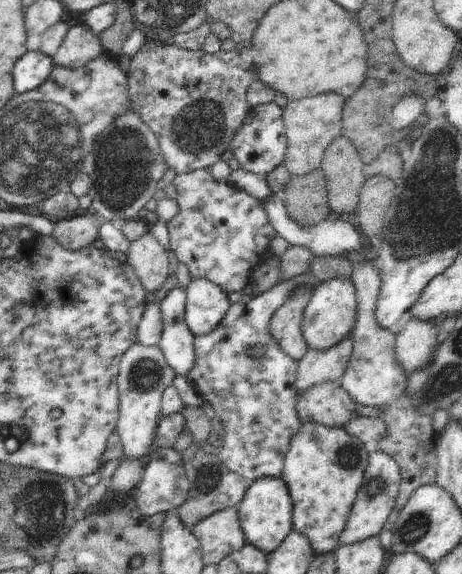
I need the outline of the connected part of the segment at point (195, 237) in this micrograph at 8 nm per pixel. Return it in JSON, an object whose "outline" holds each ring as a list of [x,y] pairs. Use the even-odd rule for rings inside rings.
{"outline":[[[208,168],[195,170],[190,174],[178,174],[171,185],[178,191],[176,201],[180,209],[167,222],[167,226],[170,247],[178,262],[188,267],[191,280],[200,277],[210,279],[228,295],[241,291],[251,283],[254,269],[271,254],[272,239],[277,237],[276,229],[271,225],[262,204],[242,189],[215,181]]]}

